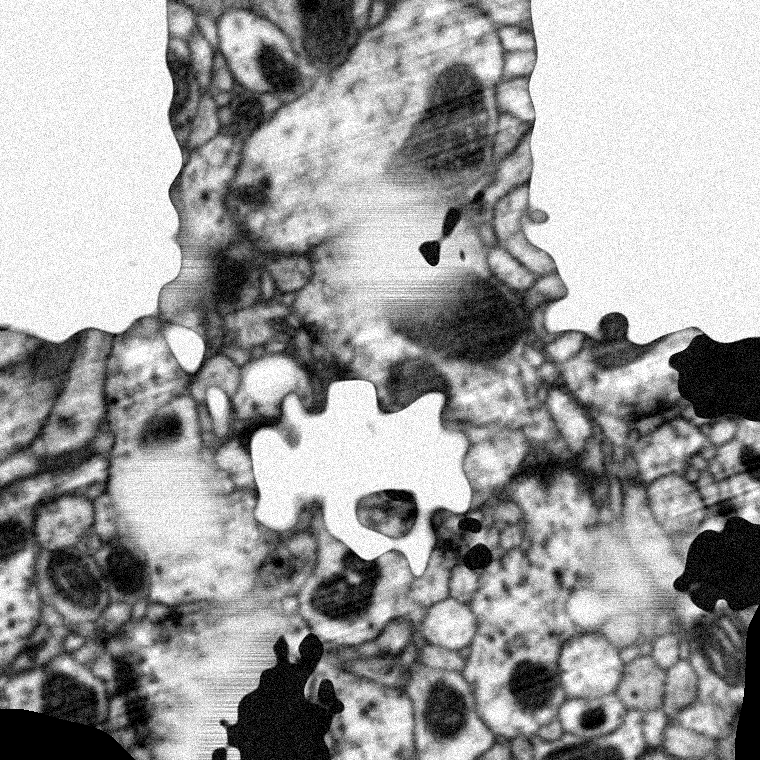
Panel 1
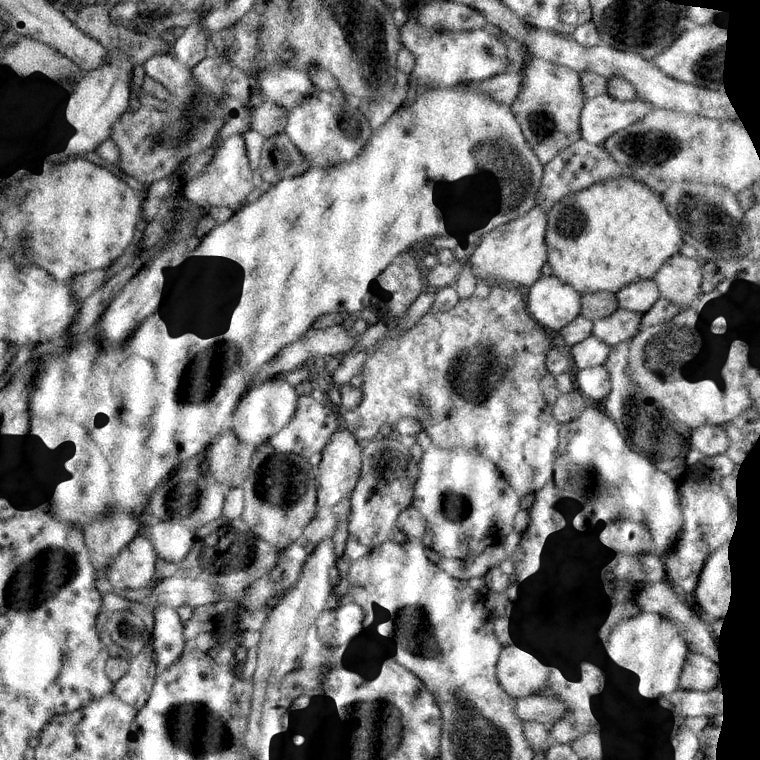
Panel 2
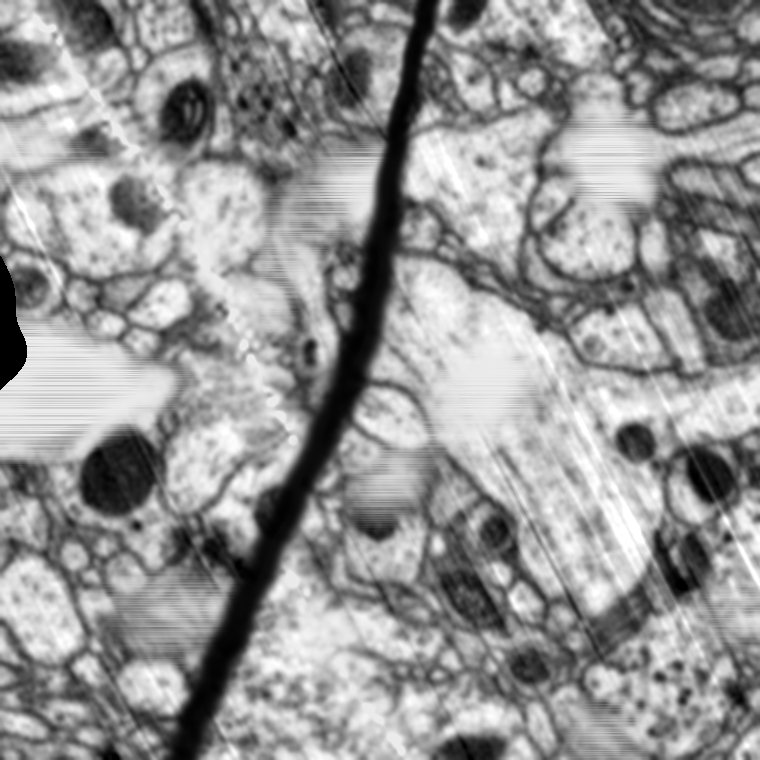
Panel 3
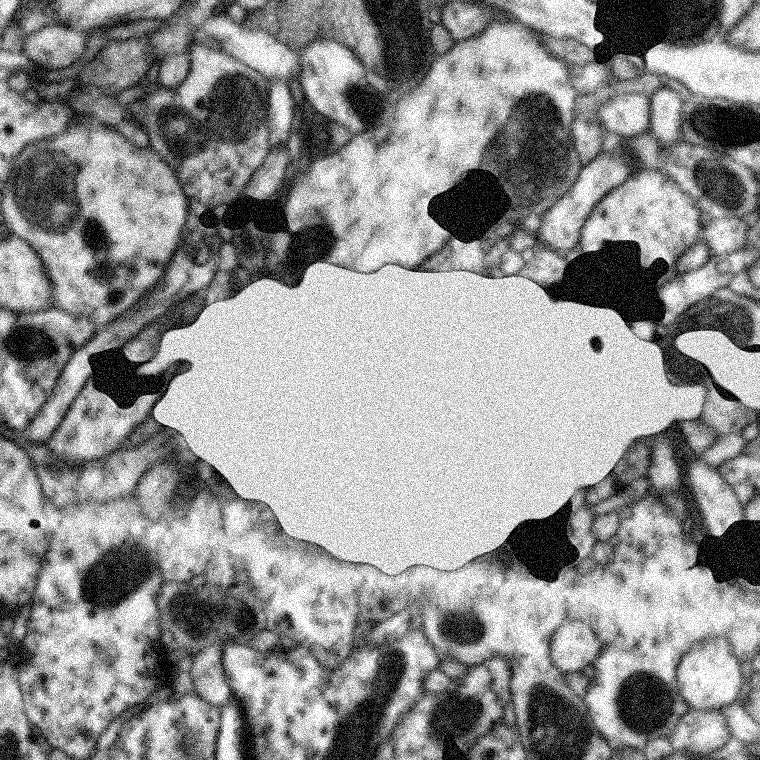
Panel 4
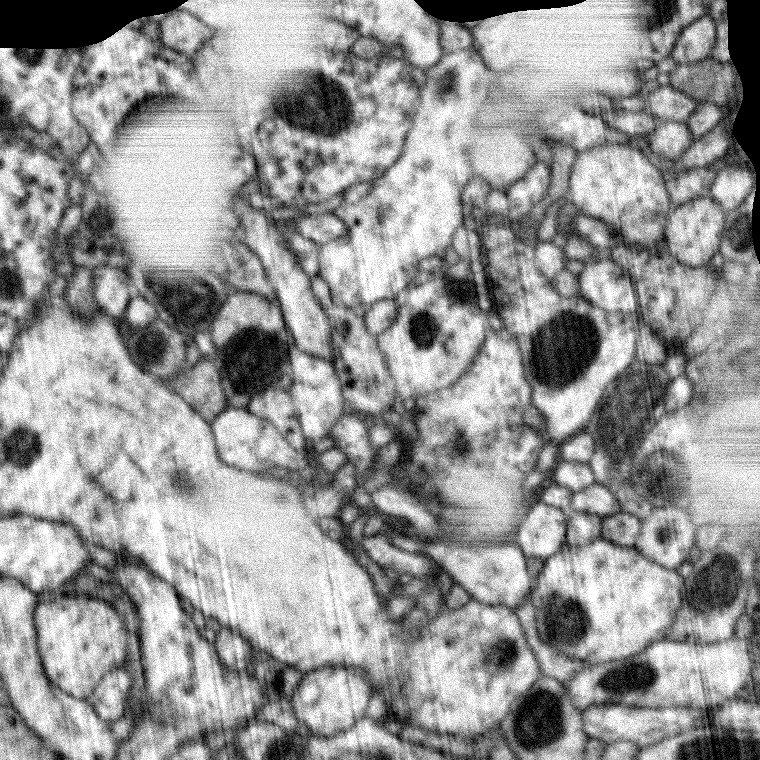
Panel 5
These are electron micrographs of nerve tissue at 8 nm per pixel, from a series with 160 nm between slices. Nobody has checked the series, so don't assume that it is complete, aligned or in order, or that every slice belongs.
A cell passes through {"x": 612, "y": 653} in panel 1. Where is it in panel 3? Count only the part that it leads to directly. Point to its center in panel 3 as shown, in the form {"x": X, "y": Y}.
{"x": 32, "y": 596}

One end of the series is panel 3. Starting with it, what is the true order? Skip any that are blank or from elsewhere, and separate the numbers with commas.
3, 5, 2, 4, 1

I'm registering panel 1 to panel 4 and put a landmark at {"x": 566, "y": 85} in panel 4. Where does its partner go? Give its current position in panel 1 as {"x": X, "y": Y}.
{"x": 489, "y": 68}

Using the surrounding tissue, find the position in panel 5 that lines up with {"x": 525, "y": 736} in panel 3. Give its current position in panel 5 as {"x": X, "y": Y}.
{"x": 106, "y": 145}

